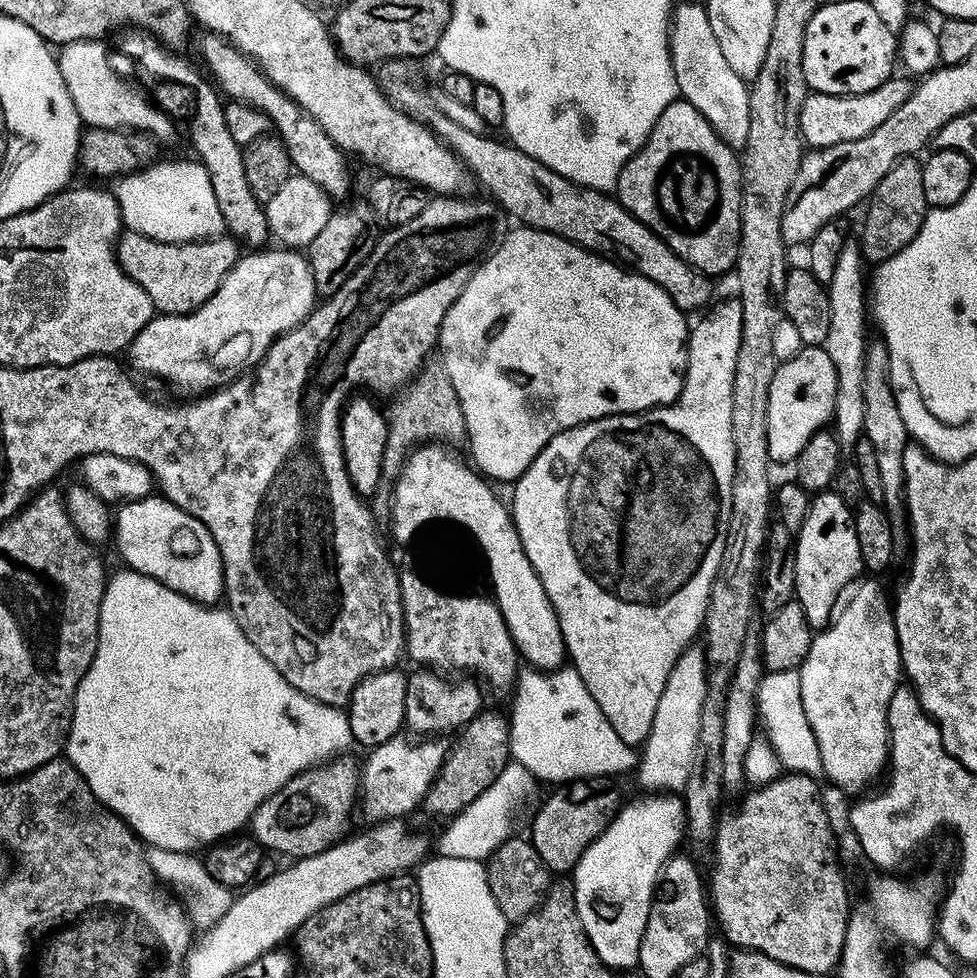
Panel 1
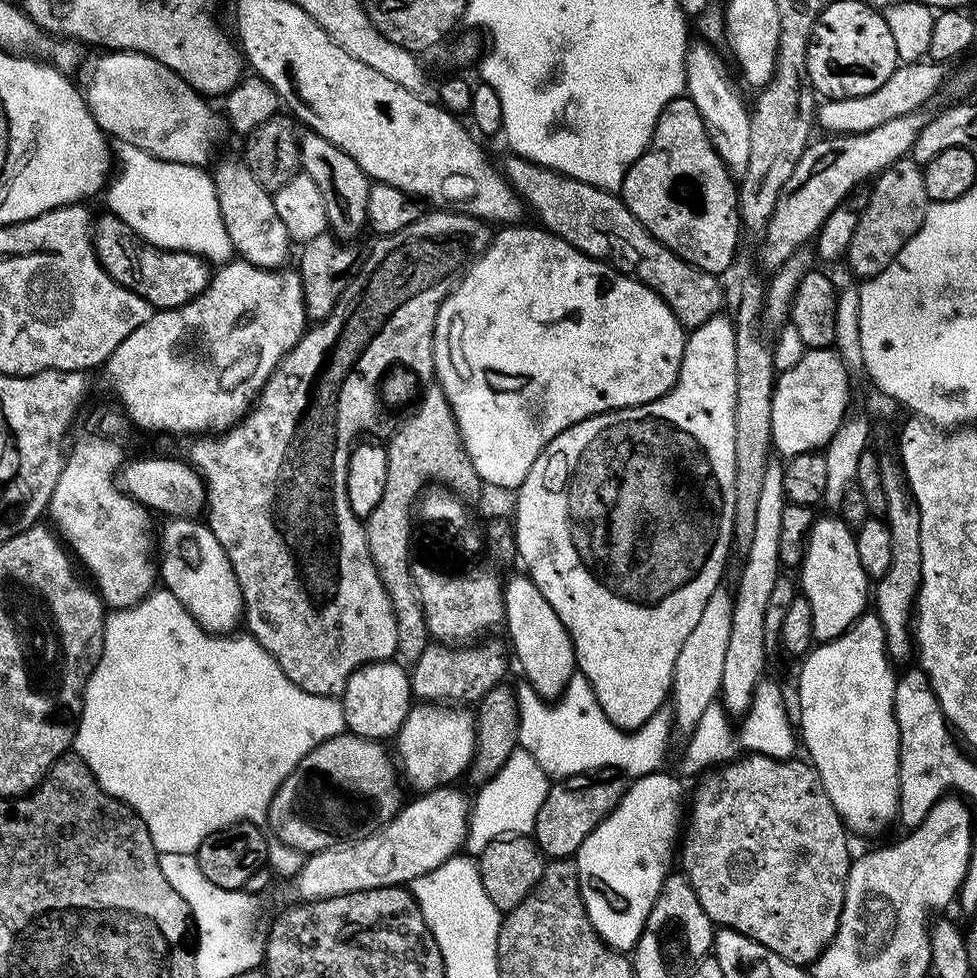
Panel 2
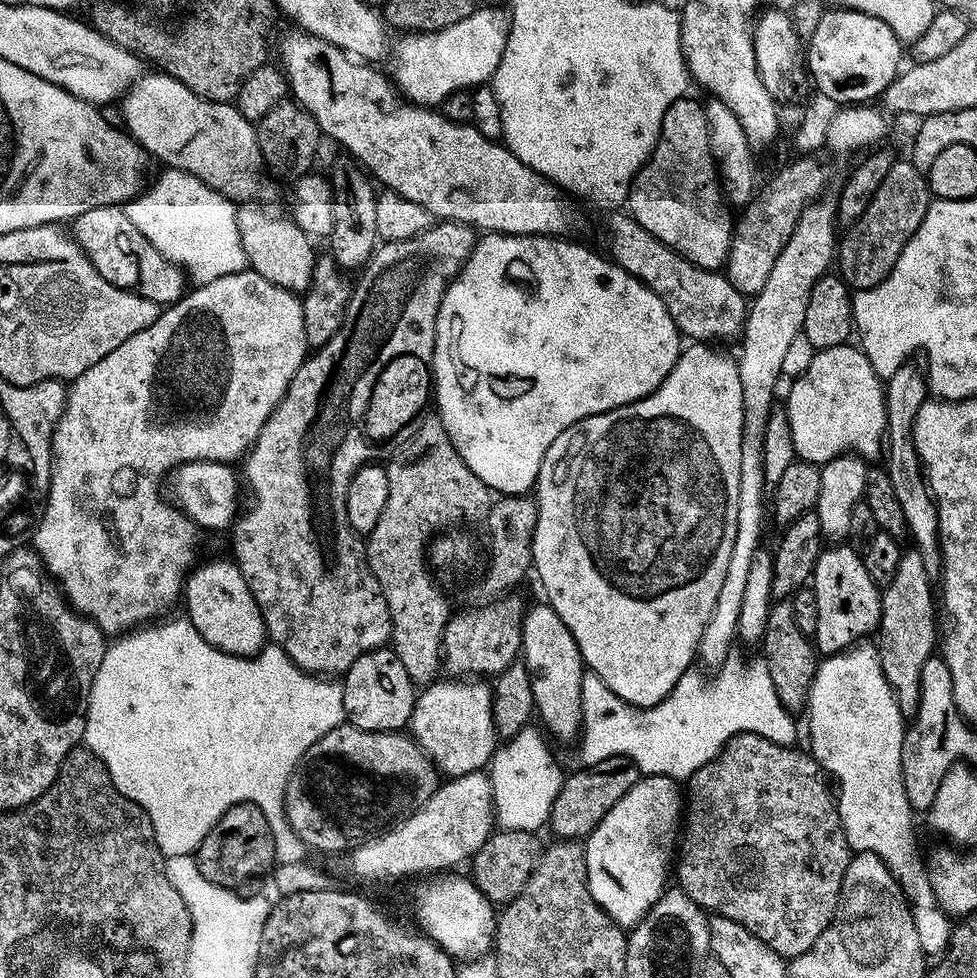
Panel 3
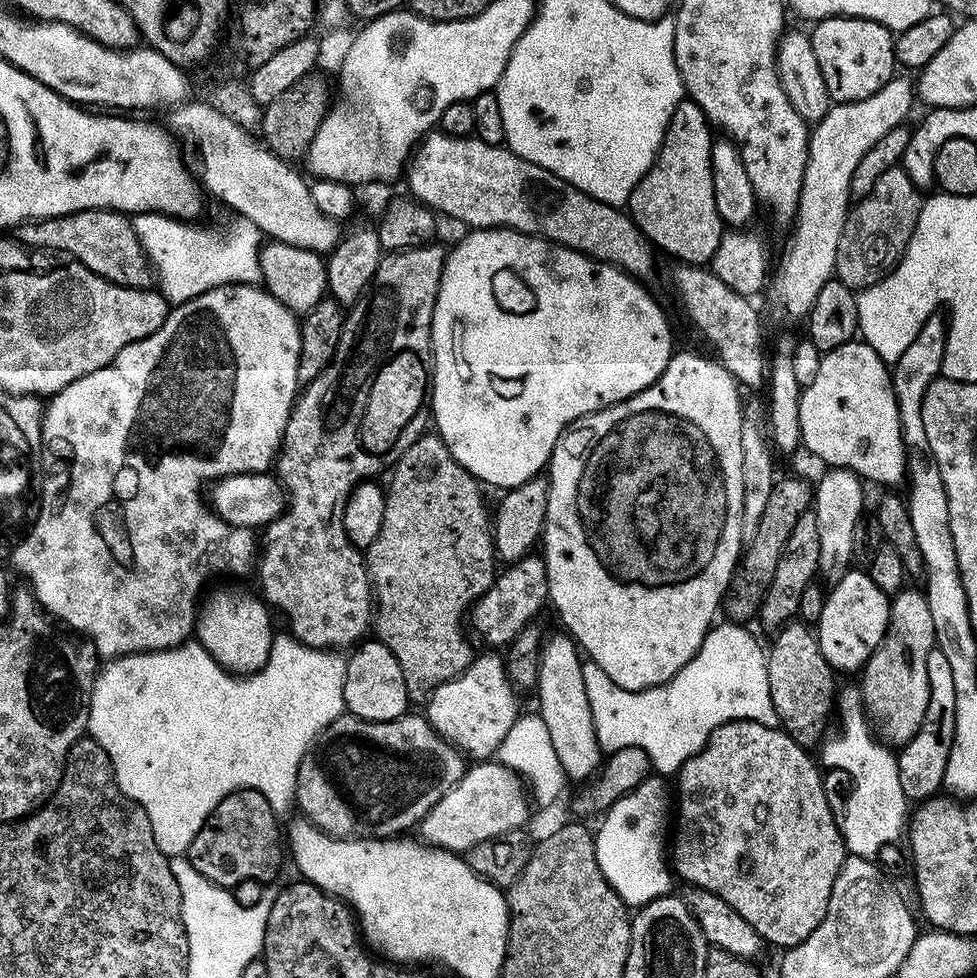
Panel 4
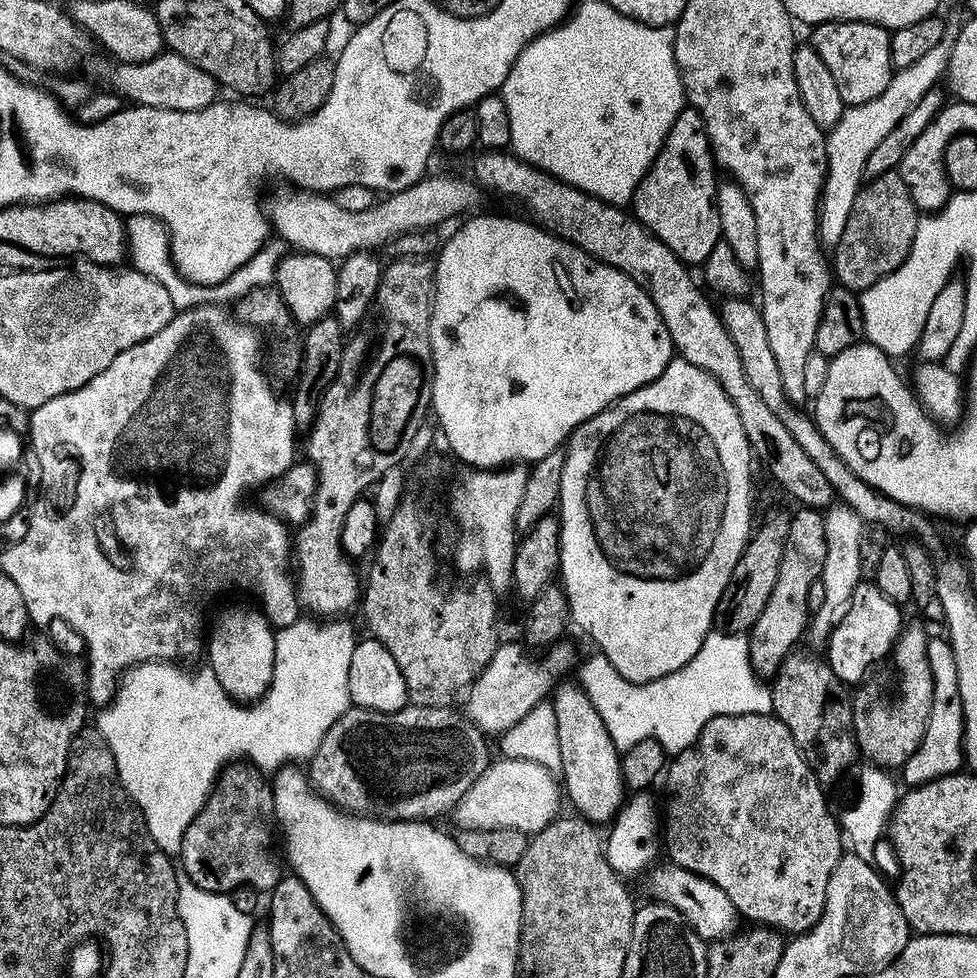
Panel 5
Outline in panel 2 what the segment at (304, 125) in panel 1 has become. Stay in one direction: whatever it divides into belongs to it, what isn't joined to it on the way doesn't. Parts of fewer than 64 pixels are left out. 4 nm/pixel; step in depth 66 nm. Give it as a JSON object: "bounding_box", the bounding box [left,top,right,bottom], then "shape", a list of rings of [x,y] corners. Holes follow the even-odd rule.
{"bounding_box":[298,130,370,242],"shape":[[[304,130],[298,136],[300,142],[300,167],[303,175],[314,178],[314,186],[322,193],[322,202],[326,202],[326,218],[328,228],[333,236],[345,242],[355,241],[360,231],[365,231],[368,223],[366,214],[366,198],[370,181],[368,175],[334,142],[326,142],[317,132]]]}

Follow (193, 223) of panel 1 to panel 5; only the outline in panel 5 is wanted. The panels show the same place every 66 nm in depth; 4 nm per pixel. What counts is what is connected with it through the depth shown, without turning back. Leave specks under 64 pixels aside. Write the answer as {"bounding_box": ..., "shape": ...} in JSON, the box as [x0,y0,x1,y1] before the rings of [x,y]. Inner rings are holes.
{"bounding_box":[126,216,289,310],"shape":[[[130,216],[126,220],[126,252],[132,256],[131,267],[137,272],[146,274],[151,280],[157,280],[166,290],[172,299],[173,309],[183,310],[186,308],[197,308],[199,304],[220,304],[221,302],[235,302],[241,296],[245,296],[250,290],[263,288],[271,285],[276,278],[276,268],[281,260],[289,255],[289,245],[283,240],[276,238],[267,246],[260,249],[252,260],[247,260],[232,277],[220,284],[211,286],[197,286],[189,284],[176,270],[172,263],[172,249],[168,242],[168,230],[155,220],[153,216]],[[273,243],[273,244],[272,244]],[[272,244],[272,245],[271,245]]]}

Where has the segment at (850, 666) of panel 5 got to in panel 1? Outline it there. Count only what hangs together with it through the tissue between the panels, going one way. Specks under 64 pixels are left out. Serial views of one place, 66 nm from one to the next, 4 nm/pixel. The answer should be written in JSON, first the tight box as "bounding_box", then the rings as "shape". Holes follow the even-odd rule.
{"bounding_box":[794,490,865,630],"shape":[[[833,490],[813,495],[811,502],[806,522],[802,522],[800,531],[794,536],[794,598],[802,606],[808,625],[813,630],[819,630],[828,627],[842,593],[849,584],[861,579],[865,566],[858,550],[858,534],[852,521],[853,509]]]}

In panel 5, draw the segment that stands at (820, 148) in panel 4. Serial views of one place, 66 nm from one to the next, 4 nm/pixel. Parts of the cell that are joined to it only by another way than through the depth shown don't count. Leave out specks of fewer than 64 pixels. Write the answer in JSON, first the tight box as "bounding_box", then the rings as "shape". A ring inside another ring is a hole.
{"bounding_box":[818,21,961,246],"shape":[[[947,21],[944,37],[934,50],[929,50],[918,62],[913,62],[905,68],[897,68],[892,73],[890,82],[878,98],[870,98],[870,102],[862,102],[845,107],[842,118],[827,133],[826,158],[828,169],[824,175],[824,188],[820,191],[820,219],[818,221],[818,239],[821,245],[835,246],[846,227],[846,220],[850,215],[850,208],[854,205],[854,198],[859,194],[865,183],[864,171],[866,160],[877,149],[878,142],[890,133],[890,130],[910,114],[922,102],[924,95],[930,89],[941,83],[942,77],[948,70],[948,59],[952,53],[958,34],[960,33],[961,21]]]}

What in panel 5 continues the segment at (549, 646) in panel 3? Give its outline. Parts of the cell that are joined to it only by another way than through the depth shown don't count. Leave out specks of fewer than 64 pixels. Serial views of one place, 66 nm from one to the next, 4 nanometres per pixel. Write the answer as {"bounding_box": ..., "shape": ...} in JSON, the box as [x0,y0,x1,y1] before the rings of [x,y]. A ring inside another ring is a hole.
{"bounding_box":[550,682,626,826],"shape":[[[576,682],[566,683],[561,683],[555,689],[550,700],[554,718],[558,722],[558,772],[562,777],[562,788],[567,803],[569,800],[579,815],[597,826],[604,826],[604,823],[607,825],[616,819],[626,800],[626,785],[620,769],[622,752],[610,738],[604,719],[598,714],[594,702],[590,702],[583,687]]]}

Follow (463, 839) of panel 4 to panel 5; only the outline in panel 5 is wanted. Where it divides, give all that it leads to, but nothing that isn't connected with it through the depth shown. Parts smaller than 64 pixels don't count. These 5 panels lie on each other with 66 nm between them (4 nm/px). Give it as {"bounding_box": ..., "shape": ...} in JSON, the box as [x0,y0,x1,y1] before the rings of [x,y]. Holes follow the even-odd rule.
{"bounding_box":[454,759,562,832],"shape":[[[493,759],[474,786],[460,799],[454,817],[465,828],[516,828],[519,832],[541,832],[557,819],[562,804],[562,784],[553,769],[529,760]]]}

